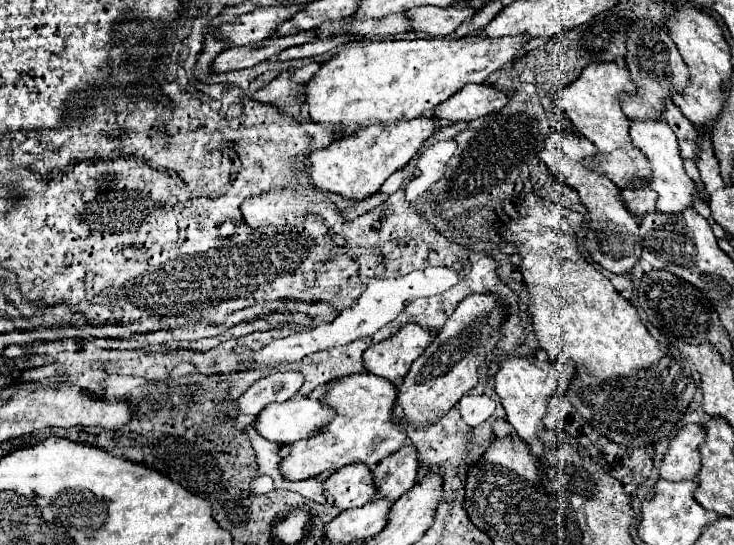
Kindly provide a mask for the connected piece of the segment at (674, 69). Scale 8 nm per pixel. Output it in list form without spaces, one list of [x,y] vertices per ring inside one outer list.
[[[637,20],[631,26],[625,62],[631,72],[631,80],[637,86],[635,96],[623,98],[623,112],[629,120],[661,118],[661,110],[665,110],[665,98],[671,98],[675,92],[685,90],[685,86],[689,84],[689,68],[685,66],[681,54],[677,54],[677,46],[673,46],[669,32],[653,24],[651,20]]]

